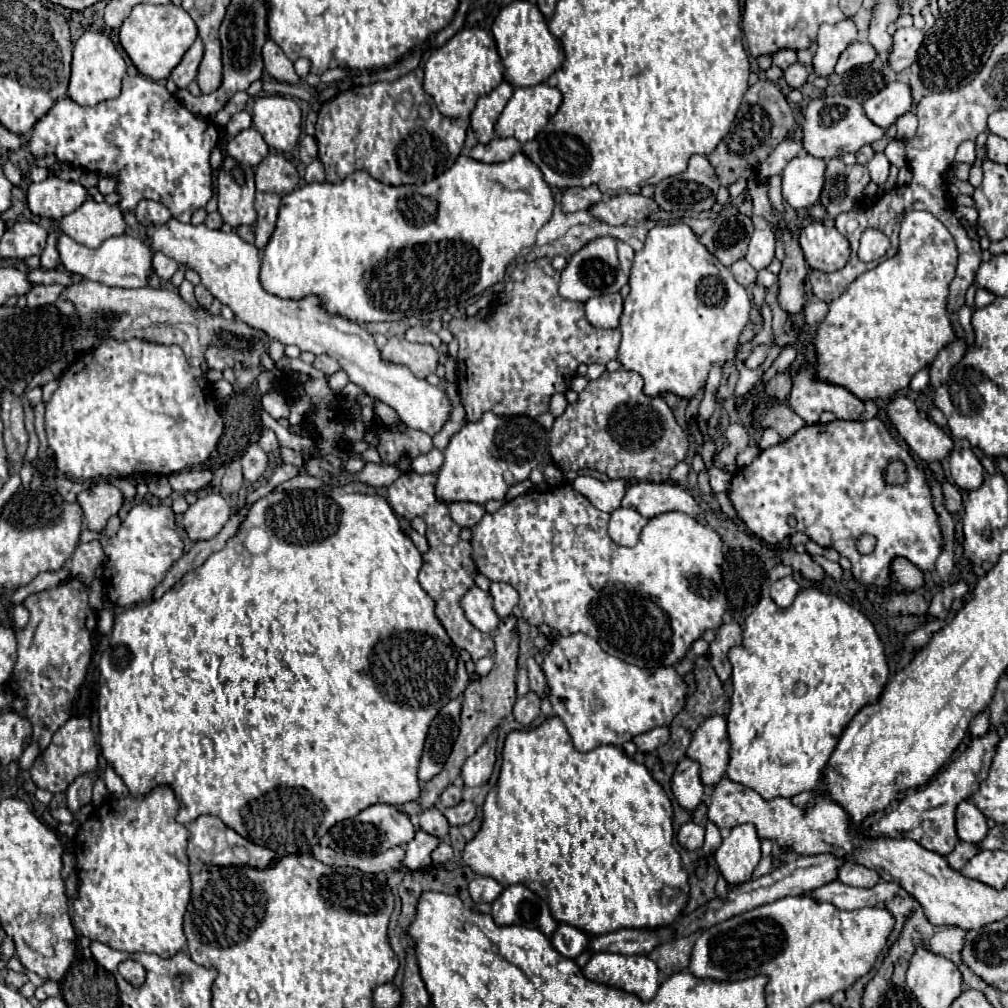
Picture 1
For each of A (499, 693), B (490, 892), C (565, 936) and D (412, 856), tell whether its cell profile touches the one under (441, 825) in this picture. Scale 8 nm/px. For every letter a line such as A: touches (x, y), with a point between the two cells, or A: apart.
A: touches (426, 808)
B: apart
C: apart
D: touches (429, 833)

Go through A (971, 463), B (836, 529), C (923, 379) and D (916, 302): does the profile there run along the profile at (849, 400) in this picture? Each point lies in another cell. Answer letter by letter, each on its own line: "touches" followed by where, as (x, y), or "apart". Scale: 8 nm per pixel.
A: apart
B: touches (847, 419)
C: apart
D: touches (831, 383)

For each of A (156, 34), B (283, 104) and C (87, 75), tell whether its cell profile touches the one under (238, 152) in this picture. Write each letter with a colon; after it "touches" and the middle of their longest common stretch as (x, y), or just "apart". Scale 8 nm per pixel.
A: apart
B: touches (262, 137)
C: apart

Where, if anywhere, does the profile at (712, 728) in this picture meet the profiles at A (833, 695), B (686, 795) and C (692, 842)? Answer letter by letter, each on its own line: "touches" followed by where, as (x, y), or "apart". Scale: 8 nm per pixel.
A: touches (729, 744)
B: touches (699, 769)
C: apart

